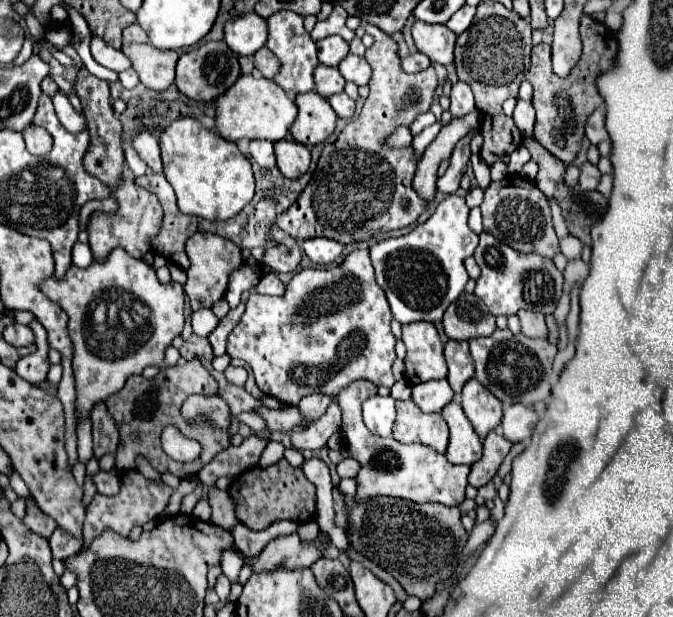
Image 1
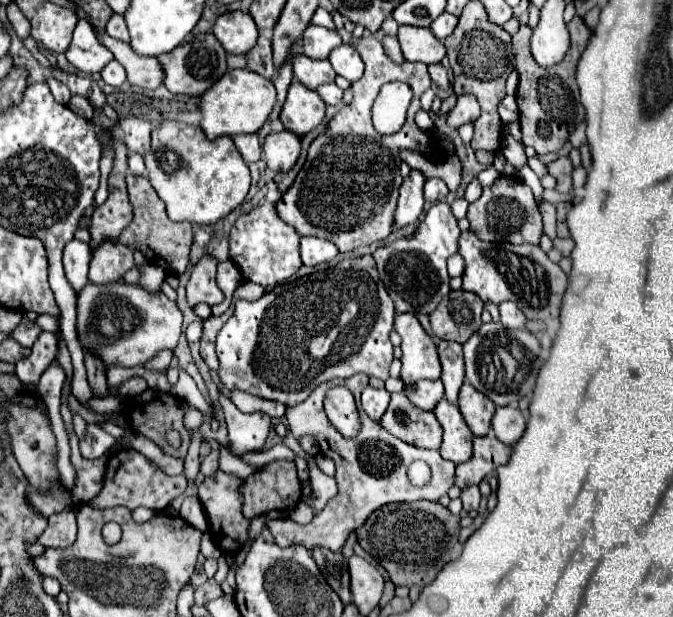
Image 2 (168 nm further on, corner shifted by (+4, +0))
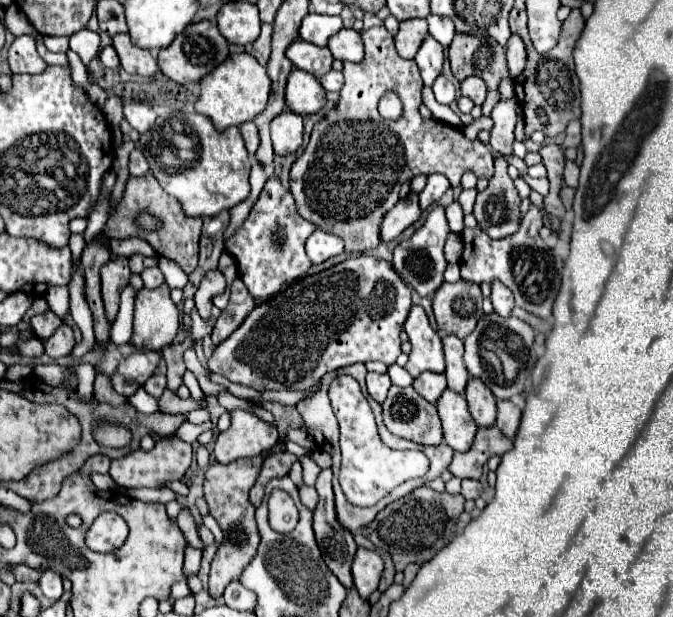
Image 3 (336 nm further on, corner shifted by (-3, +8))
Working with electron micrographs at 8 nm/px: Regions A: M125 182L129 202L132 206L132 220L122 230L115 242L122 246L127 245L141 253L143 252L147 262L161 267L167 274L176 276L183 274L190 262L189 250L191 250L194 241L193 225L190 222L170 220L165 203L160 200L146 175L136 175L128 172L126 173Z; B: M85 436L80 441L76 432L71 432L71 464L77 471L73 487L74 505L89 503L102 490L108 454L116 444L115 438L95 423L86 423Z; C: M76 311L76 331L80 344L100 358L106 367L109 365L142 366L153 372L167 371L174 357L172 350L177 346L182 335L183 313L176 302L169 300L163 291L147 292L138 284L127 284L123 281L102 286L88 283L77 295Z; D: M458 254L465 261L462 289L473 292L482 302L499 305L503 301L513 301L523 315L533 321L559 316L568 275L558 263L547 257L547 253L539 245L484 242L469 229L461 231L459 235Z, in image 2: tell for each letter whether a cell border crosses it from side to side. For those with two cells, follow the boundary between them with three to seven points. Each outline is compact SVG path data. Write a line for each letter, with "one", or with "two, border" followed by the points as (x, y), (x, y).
A: one
B: two, border (79, 440), (77, 445), (79, 453), (86, 459), (93, 460), (102, 455), (107, 455)
C: two, border (171, 351), (169, 349), (162, 349), (141, 365)
D: one

